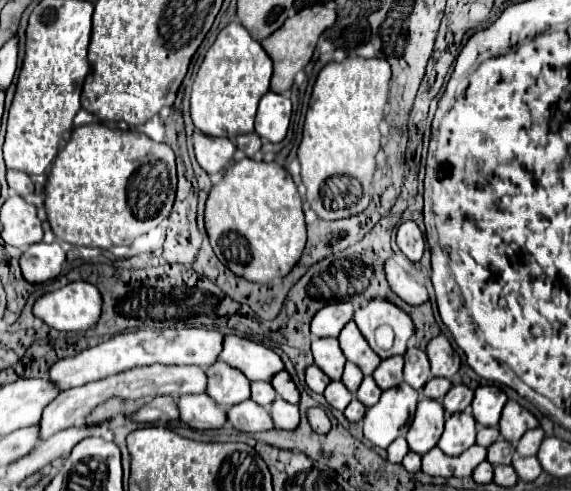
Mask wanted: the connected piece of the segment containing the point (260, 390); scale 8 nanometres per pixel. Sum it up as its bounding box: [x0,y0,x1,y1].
[252,382,276,408]

